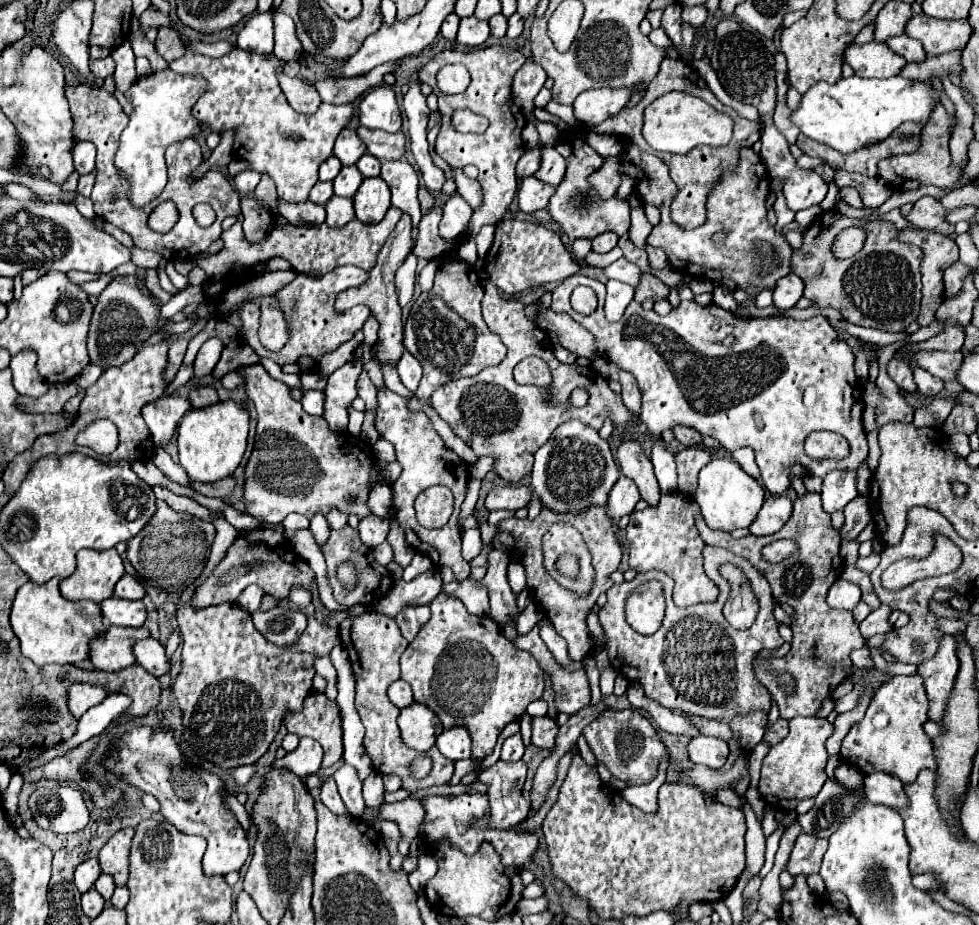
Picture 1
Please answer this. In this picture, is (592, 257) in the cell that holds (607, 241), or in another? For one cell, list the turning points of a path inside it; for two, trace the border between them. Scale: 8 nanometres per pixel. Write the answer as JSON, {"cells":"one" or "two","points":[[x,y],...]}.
{"cells":"two","points":[[592,251],[601,254],[606,254],[613,250],[615,247],[617,247]]}

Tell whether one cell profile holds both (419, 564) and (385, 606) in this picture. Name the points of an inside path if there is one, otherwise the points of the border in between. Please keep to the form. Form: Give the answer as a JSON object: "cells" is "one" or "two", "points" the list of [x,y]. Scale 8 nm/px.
{"cells":"two","points":[[404,569],[403,580],[410,582],[417,576],[434,569],[434,567]]}

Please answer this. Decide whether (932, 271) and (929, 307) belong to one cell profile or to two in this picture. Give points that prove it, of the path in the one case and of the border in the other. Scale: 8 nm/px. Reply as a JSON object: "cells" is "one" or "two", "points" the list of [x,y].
{"cells":"one","points":[[928,289]]}

